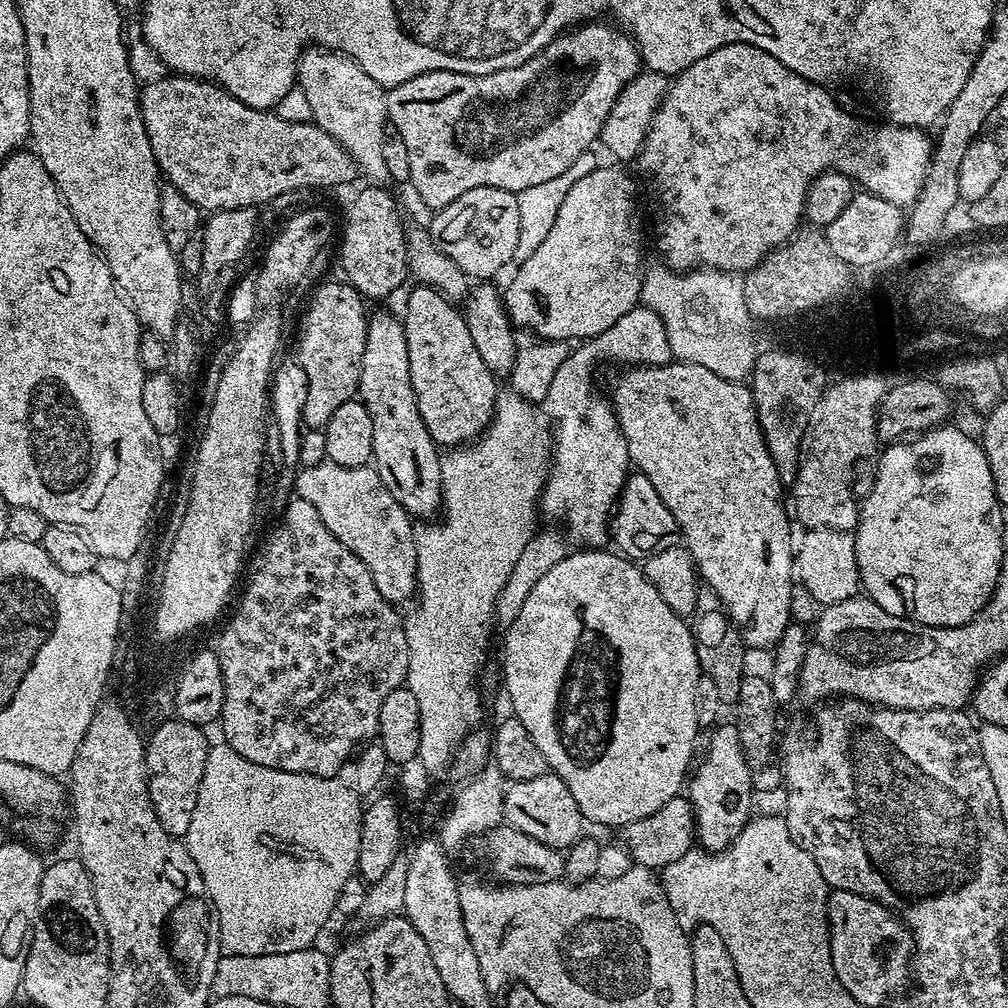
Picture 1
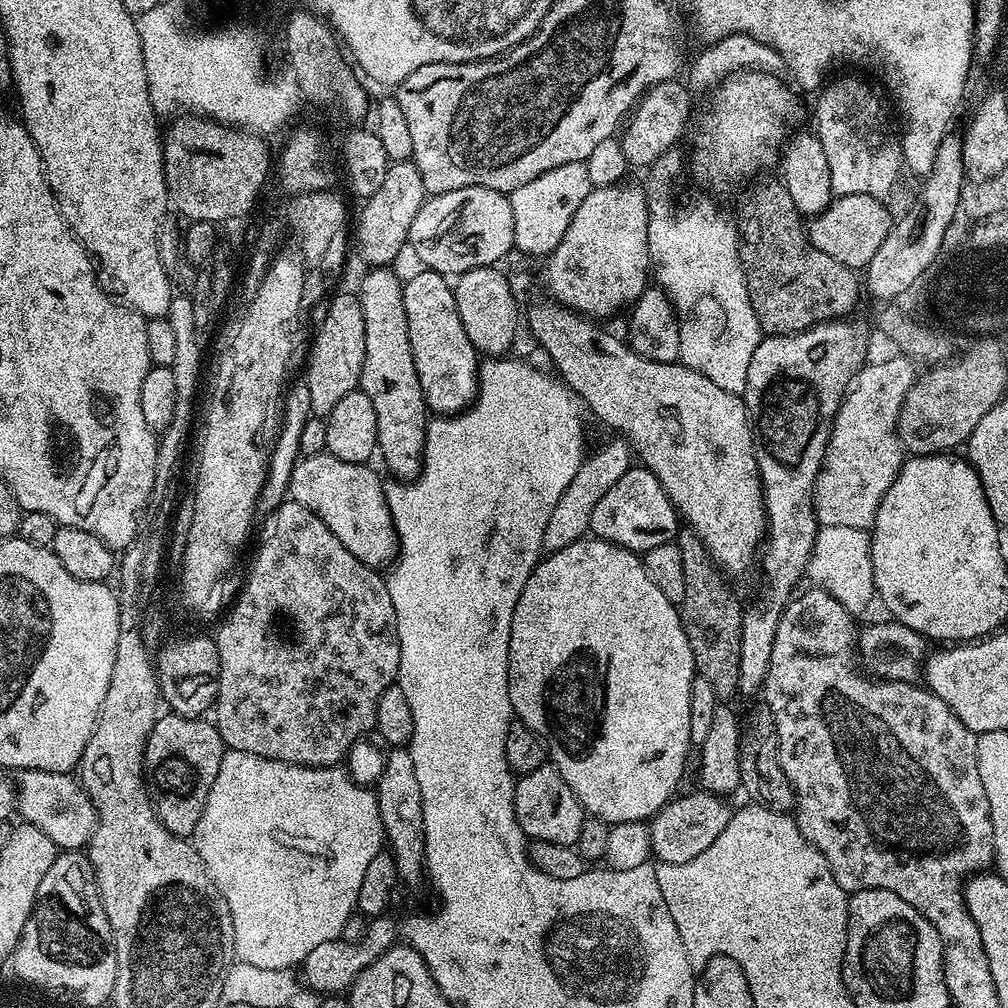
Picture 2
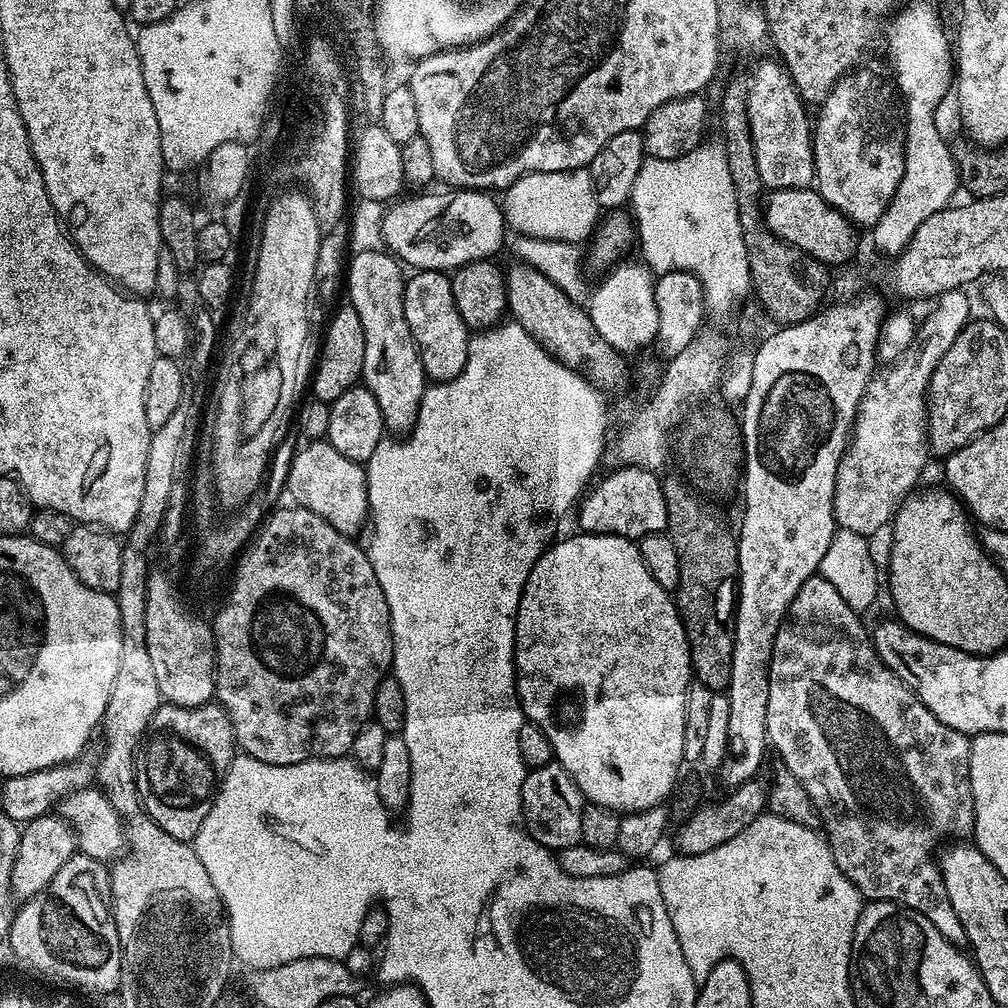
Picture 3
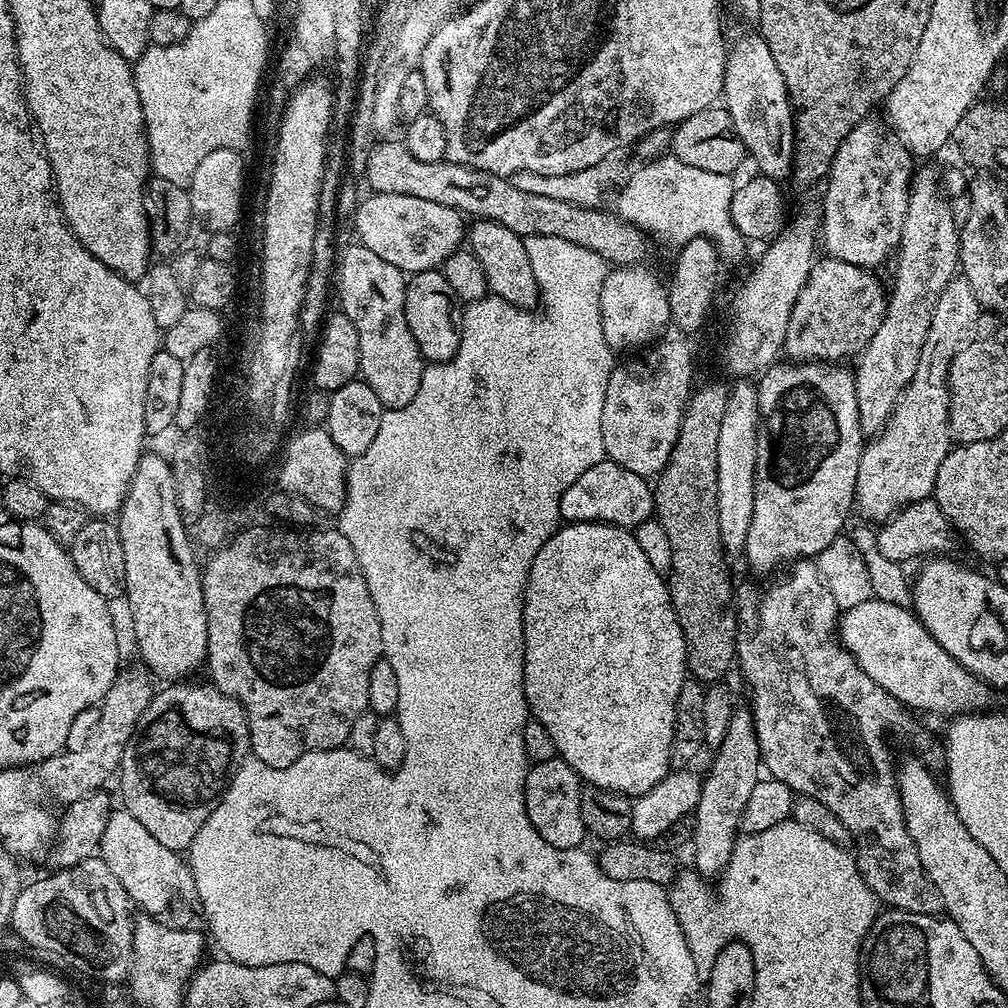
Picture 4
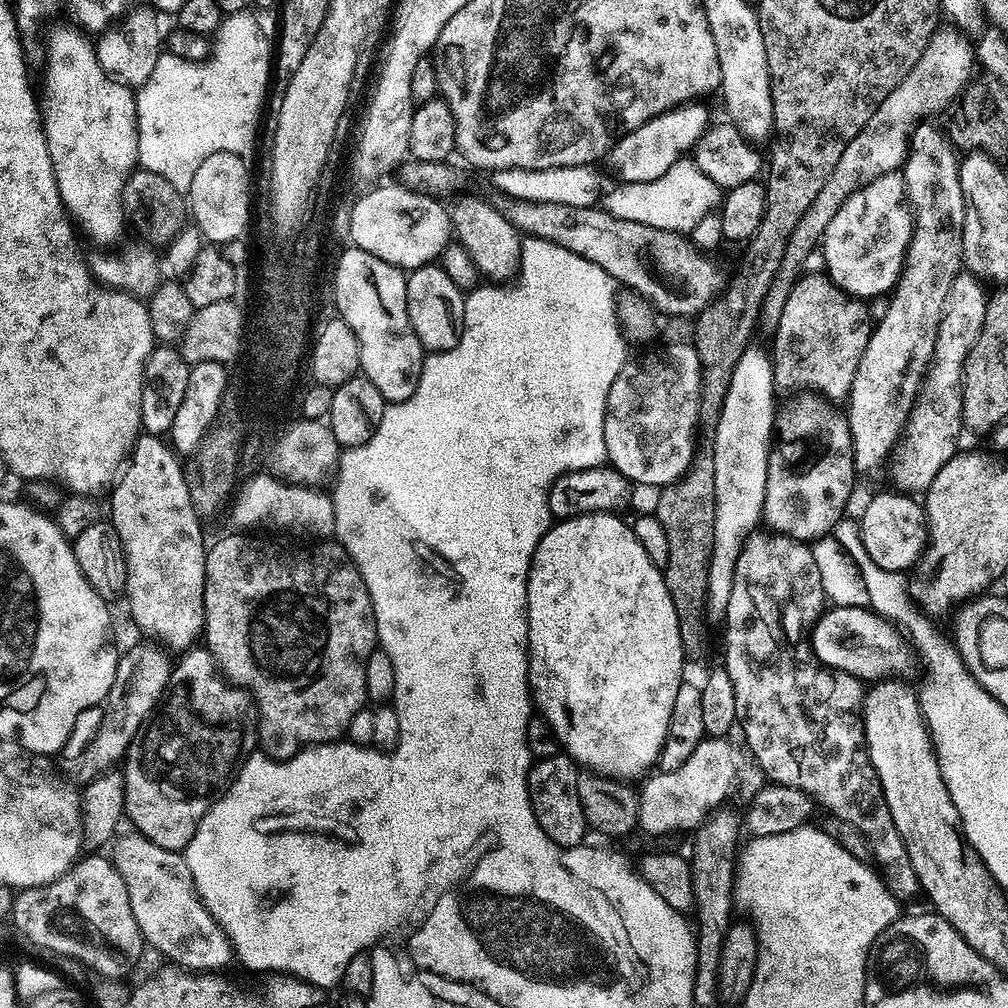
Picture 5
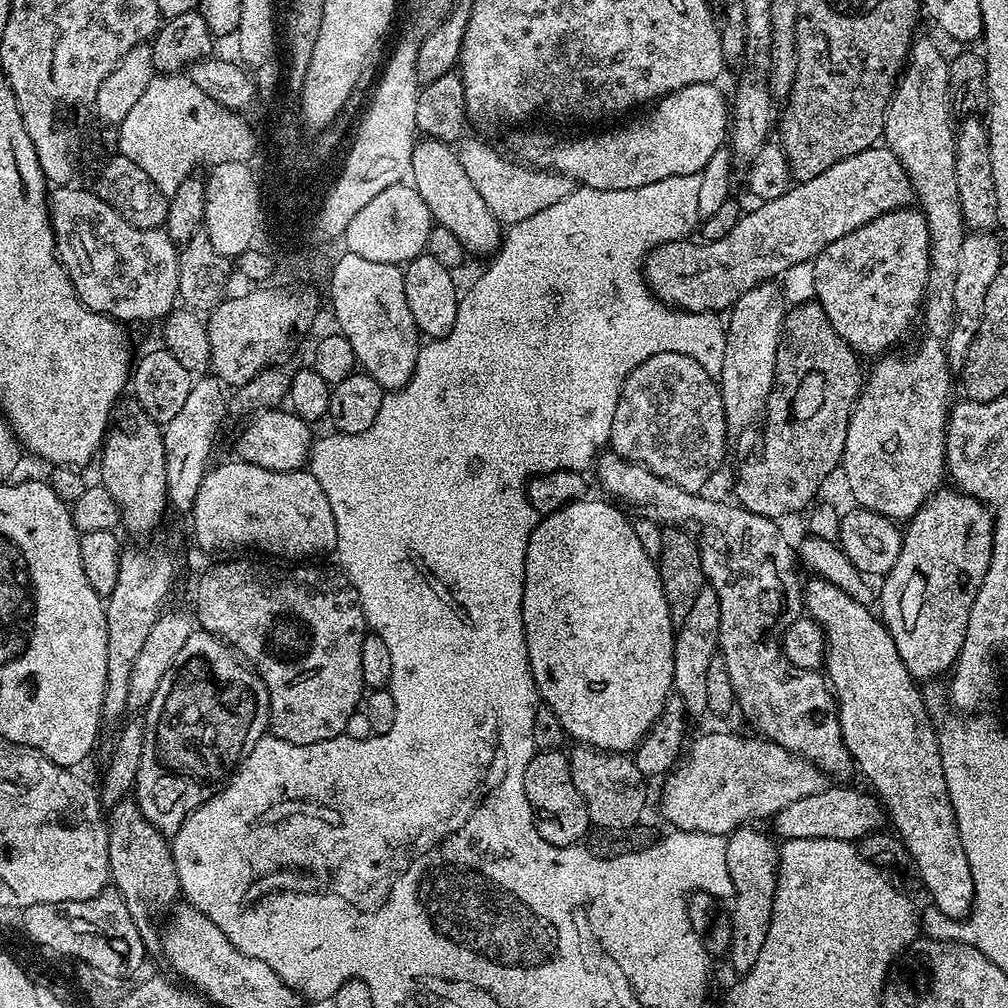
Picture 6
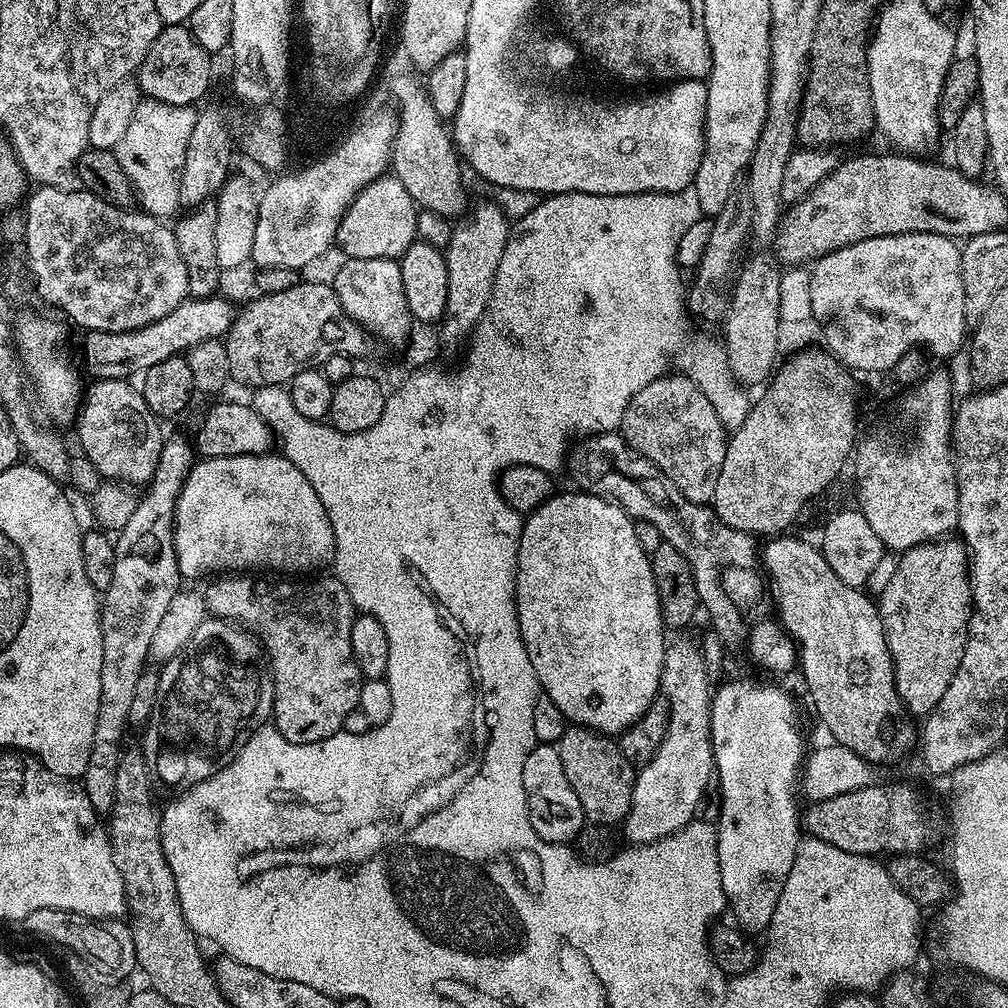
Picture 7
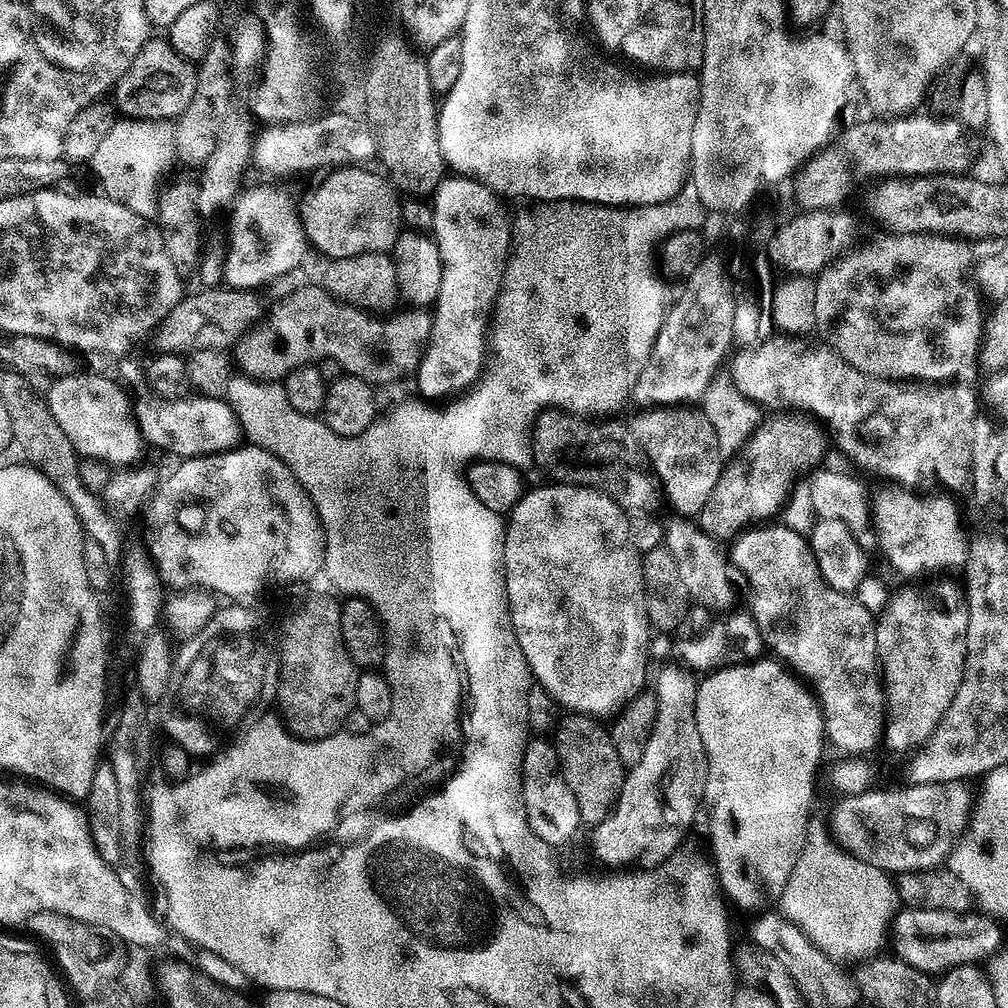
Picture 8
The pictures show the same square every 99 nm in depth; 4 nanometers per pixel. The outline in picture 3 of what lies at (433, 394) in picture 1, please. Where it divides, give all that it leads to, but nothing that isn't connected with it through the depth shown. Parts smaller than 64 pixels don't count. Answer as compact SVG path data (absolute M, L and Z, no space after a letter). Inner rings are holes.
M416 270L411 275L407 277L404 286L404 313L406 314L406 326L410 326L410 334L414 338L420 361L424 367L425 377L432 382L453 380L455 376L462 374L462 370L468 361L470 328L464 323L461 314L455 308L454 296L451 293L451 282L445 273Z

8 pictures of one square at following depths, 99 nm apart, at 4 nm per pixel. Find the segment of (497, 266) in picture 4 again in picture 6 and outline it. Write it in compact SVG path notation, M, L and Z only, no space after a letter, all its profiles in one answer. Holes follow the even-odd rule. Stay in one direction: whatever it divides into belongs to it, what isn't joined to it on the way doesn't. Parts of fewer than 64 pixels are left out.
M421 139L413 146L410 184L426 202L433 221L446 227L458 238L465 253L487 257L495 253L502 239L502 225L490 214L490 206L482 202L482 194L474 190L474 182L466 178L466 170L462 170L457 149L447 143L434 139Z

